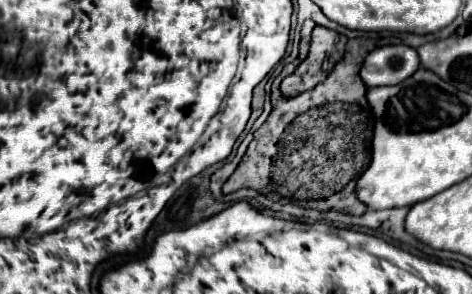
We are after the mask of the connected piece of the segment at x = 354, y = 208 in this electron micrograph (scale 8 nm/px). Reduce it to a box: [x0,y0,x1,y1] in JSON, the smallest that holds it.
[328,185,366,215]

